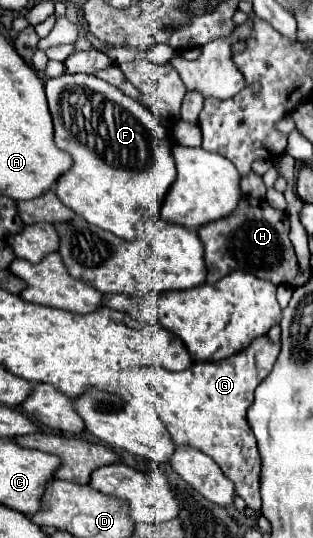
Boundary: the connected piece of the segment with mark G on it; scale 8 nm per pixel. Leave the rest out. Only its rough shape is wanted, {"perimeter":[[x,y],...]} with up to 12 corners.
{"perimeter":[[260,336],[192,370],[126,370],[148,420],[214,458],[256,512],[262,460],[246,410],[280,346]]}

